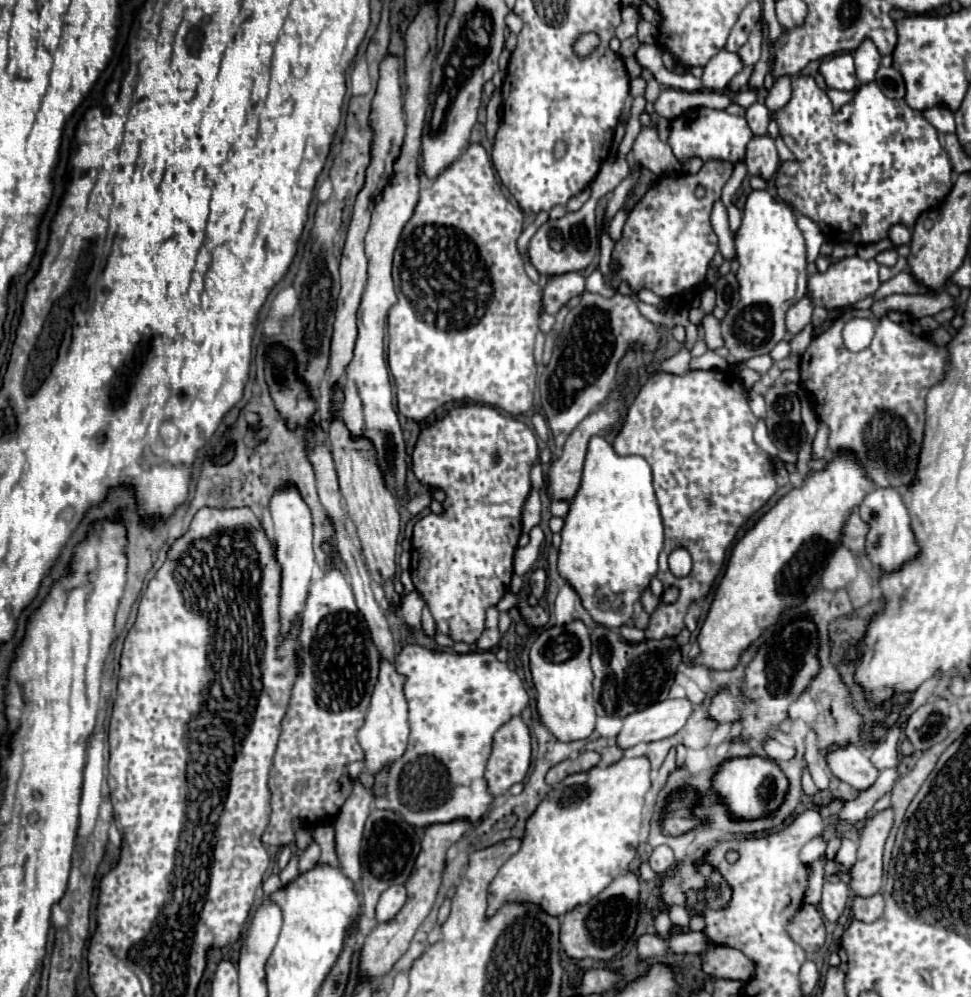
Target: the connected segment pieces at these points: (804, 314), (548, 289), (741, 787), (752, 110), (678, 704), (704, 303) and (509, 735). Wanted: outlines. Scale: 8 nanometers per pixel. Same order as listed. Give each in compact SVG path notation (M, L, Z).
M803 297L801 301L797 301L789 311L787 311L787 331L789 333L799 333L809 321L811 321L811 313L813 313L813 307L811 307L811 301L807 297Z
M563 273L549 277L543 293L543 309L555 315L571 297L577 297L585 291L585 277L581 273Z
M749 753L749 755L729 755L721 765L719 771L711 779L713 791L717 793L717 799L727 807L733 819L753 821L753 819L765 819L771 817L785 801L789 781L781 767L761 753Z
M753 103L749 109L747 109L747 115L745 119L749 121L749 129L753 135L761 137L767 133L767 123L769 123L769 115L767 115L767 107L761 105L761 103Z
M665 699L649 709L631 713L623 719L623 729L617 735L621 749L635 747L637 743L651 743L675 735L689 719L693 705L689 699Z
M710 286L705 289L701 294L700 299L700 308L704 311L705 314L711 314L715 308L716 302L716 291L713 286Z
M521 717L511 719L495 733L493 753L487 763L485 781L493 797L501 797L517 781L523 781L531 761L531 735Z

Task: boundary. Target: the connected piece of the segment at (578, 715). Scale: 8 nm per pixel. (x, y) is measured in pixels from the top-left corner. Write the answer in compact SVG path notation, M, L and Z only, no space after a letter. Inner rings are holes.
M583 621L545 629L531 647L531 673L537 689L537 713L543 725L563 743L587 739L595 729L593 673L589 667L591 639Z

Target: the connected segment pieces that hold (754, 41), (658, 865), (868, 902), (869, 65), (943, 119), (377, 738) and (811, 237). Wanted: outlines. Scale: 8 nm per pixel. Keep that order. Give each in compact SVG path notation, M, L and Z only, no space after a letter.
M761 23L753 29L749 41L737 51L737 55L741 57L745 67L753 67L759 61L759 57L761 57Z
M659 845L653 849L649 857L649 865L657 875L663 875L673 865L673 851L667 845Z
M881 893L873 895L873 897L855 897L853 899L853 917L865 923L873 923L883 915L883 897Z
M865 39L853 53L855 67L857 67L857 79L859 83L869 83L875 79L875 73L881 63L881 55L871 39Z
M935 105L933 109L925 109L923 117L939 131L939 133L955 133L953 111L945 109L945 105Z
M381 661L379 681L375 685L375 691L371 695L371 707L367 711L365 725L357 733L357 741L361 749L365 751L365 769L357 777L361 785L369 791L375 789L375 777L393 761L397 761L405 749L407 749L407 737L409 737L409 725L407 725L407 701L403 695L403 683L405 677L395 671L395 665L389 661Z
M797 213L797 225L801 229L801 233L805 235L805 241L807 241L807 261L815 261L819 251L821 251L821 245L823 245L823 233L819 231L819 227L805 215Z

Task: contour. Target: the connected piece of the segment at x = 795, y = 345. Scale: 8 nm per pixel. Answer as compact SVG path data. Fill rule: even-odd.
M807 325L799 335L791 337L791 341L789 341L789 343L791 343L791 351L793 351L795 355L801 355L801 353L807 349L807 345L809 345L811 335L813 335L813 327Z

